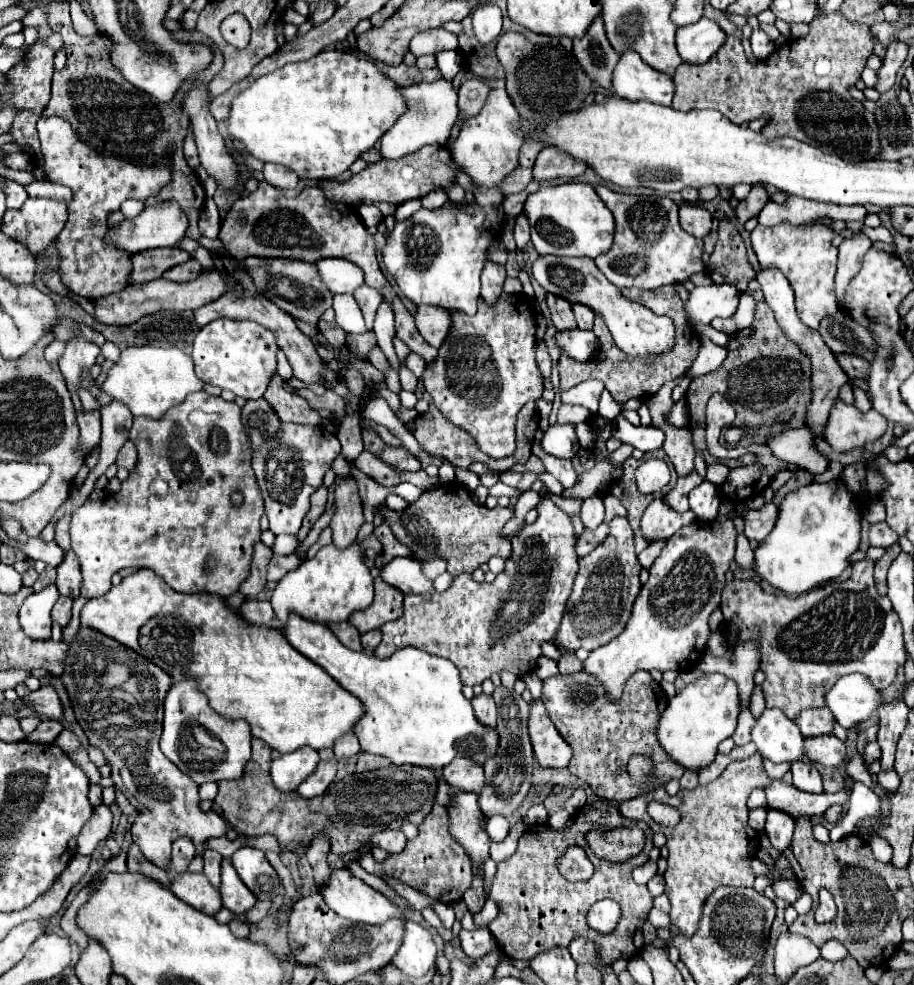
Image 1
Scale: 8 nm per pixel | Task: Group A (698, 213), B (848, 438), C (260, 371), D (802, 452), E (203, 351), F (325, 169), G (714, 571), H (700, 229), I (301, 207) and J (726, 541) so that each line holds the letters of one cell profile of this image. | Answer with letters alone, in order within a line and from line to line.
A H
B
C E
D
F
G J
I

